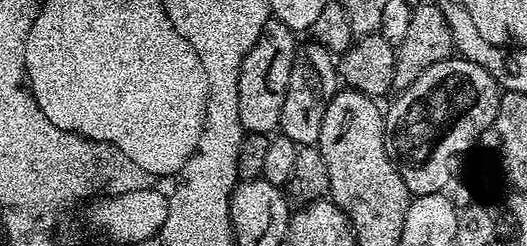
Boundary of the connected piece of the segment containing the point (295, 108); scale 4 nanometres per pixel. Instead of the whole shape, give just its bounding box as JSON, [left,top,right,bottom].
[279,43,338,147]

